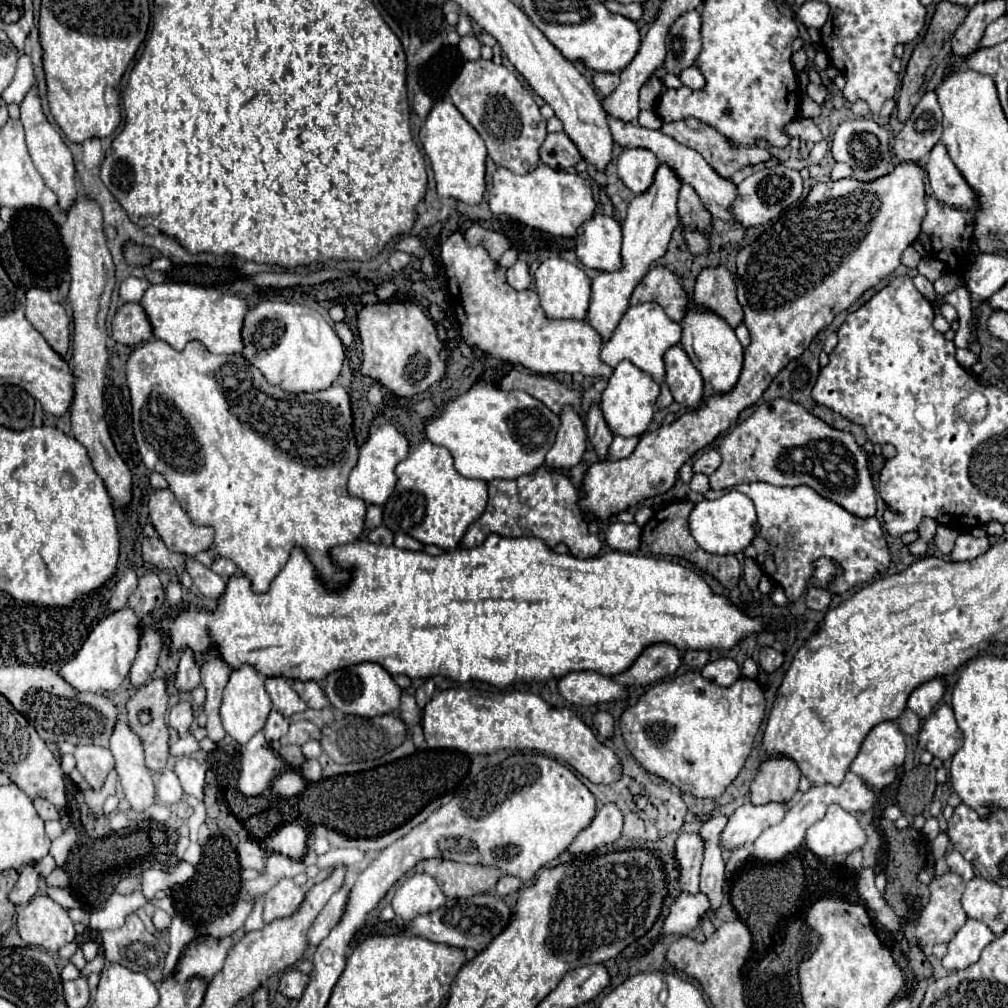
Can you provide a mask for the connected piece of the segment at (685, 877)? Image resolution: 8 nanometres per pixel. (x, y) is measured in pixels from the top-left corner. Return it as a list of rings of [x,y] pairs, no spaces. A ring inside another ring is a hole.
[[[697,832],[679,834],[675,840],[675,860],[679,864],[679,886],[691,894],[699,892],[699,870],[703,858],[703,840]]]

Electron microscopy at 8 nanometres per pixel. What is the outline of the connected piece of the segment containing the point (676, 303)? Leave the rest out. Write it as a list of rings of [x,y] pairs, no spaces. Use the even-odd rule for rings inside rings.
[[[665,266],[651,268],[633,290],[631,304],[643,304],[651,300],[661,304],[665,314],[675,322],[683,320],[689,306],[689,294],[683,288],[679,276]]]

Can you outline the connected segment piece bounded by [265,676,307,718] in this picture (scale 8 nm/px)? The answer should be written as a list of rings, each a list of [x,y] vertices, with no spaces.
[[[271,676],[265,680],[265,690],[271,696],[273,708],[277,712],[281,712],[285,718],[307,710],[307,704],[299,698],[299,694],[295,694],[295,690],[291,688],[291,684],[283,678],[283,676]]]

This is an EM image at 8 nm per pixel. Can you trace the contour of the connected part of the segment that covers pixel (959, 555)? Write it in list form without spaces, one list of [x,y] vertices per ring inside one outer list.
[[[961,534],[961,536],[957,538],[957,542],[955,542],[953,552],[951,552],[951,560],[955,560],[955,562],[973,560],[973,558],[985,554],[989,548],[991,548],[989,536],[975,538],[975,536],[971,536],[971,534]]]

